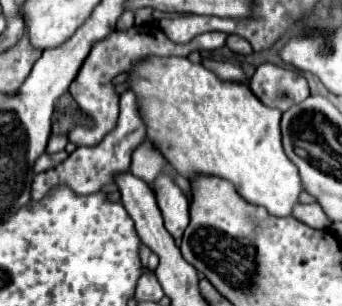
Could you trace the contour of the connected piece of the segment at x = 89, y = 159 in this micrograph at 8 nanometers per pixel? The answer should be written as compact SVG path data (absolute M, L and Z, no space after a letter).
M127 89L121 95L121 113L119 113L119 121L117 121L115 129L111 133L107 133L99 145L77 147L61 165L35 175L35 181L31 185L31 197L43 199L49 193L49 189L53 189L57 185L69 185L79 195L89 195L89 193L99 191L105 183L113 181L113 175L129 169L131 155L145 141L145 137L147 137L147 125L139 113L137 95L131 89Z

